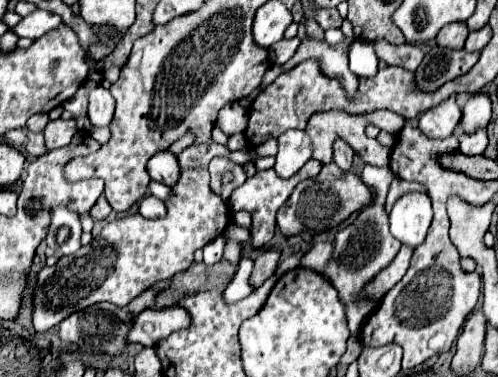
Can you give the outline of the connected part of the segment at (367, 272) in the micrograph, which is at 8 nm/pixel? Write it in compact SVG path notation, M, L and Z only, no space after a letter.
M364 165L362 169L362 181L372 189L374 199L370 205L366 205L358 217L354 219L352 225L348 225L346 229L340 229L334 237L334 251L332 257L328 261L328 267L324 267L322 275L332 283L332 287L336 287L344 307L346 307L346 319L348 319L348 329L352 335L360 333L360 327L364 325L364 321L368 319L368 315L378 307L378 301L364 297L364 285L370 283L384 267L388 267L392 263L392 259L396 257L398 249L402 247L402 243L398 239L394 239L390 235L390 227L388 227L388 213L384 209L384 201L386 201L386 193L388 187L394 179L390 167L374 167L374 165Z

